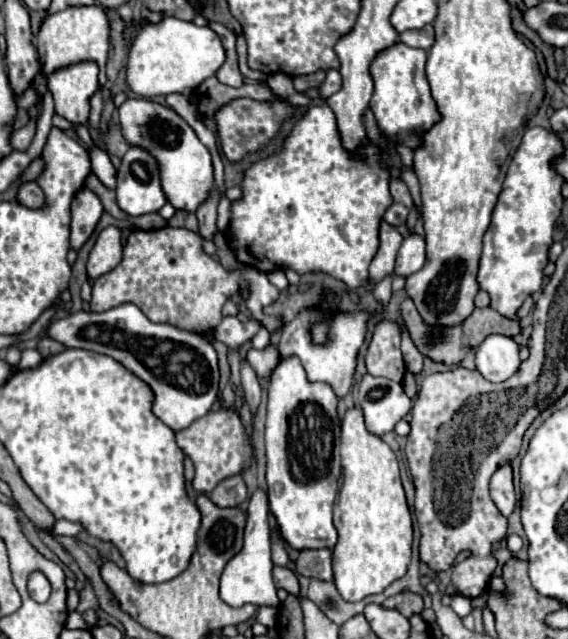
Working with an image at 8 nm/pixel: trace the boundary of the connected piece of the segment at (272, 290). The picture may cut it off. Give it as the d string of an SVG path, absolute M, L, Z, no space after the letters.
M169 225L151 231L137 229L127 237L121 263L95 279L91 311L103 313L127 301L137 305L153 323L169 323L173 327L205 335L219 325L223 303L245 283L249 283L251 289L247 301L249 311L261 321L263 307L279 297L279 289L269 283L267 273L255 269L233 273L225 271L221 263L203 251L201 235L195 231L175 229Z

